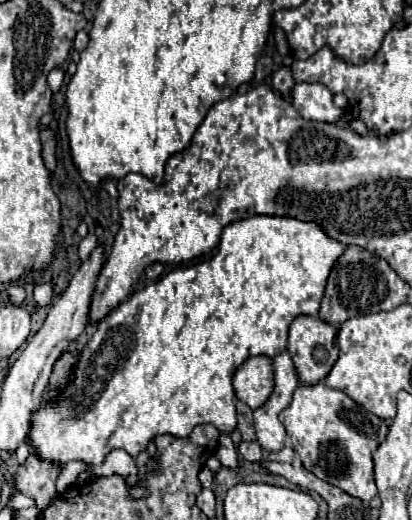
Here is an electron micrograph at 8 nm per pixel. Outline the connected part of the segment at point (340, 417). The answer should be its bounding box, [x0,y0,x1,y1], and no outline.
[279,382,387,502]

